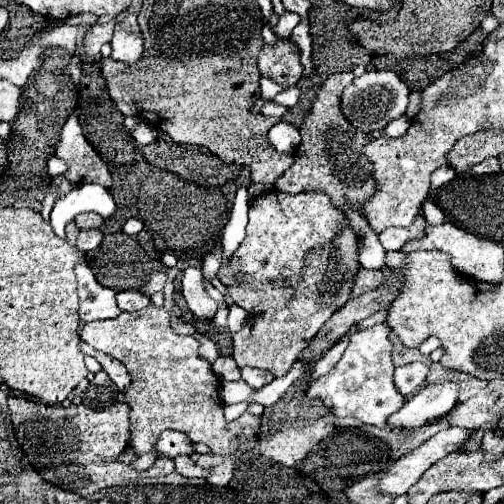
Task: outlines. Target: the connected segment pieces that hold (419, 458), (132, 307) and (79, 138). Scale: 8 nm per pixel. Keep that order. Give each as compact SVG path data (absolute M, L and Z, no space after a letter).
M467 428L441 430L437 436L433 436L419 448L407 452L389 468L389 472L379 484L381 492L387 492L391 496L405 494L423 476L425 470L429 470L437 460L445 458L447 454L461 450L461 446L471 436L473 436L473 430L467 430Z
M125 290L125 292L119 292L117 294L117 304L121 310L125 312L137 312L137 310L143 310L147 308L147 304L151 302L151 298L143 292L135 292L135 290Z
M77 108L65 120L65 126L61 130L61 140L59 140L55 154L69 164L65 178L71 180L73 184L97 182L97 184L103 184L105 188L111 188L113 184L111 172L105 166L103 158L97 154L97 150L85 138Z

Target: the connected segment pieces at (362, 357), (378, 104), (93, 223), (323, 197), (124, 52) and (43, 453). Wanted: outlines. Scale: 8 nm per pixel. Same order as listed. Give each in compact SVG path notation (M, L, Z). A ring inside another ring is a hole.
M375 324L365 330L357 330L349 338L349 346L333 368L333 372L321 376L315 384L311 384L311 396L319 398L335 416L355 416L365 424L377 428L393 428L387 426L387 418L395 414L407 400L395 390L393 382L393 364L391 364L391 342L389 342L389 326Z
M365 72L363 76L355 78L341 96L343 114L345 118L363 132L383 130L391 120L401 118L409 106L411 88L399 80L395 72Z
M79 214L79 216L75 218L75 224L77 224L81 230L85 230L85 228L99 228L101 222L103 222L103 218L97 216L97 214Z
M273 190L269 194L263 194L251 202L247 238L233 254L243 260L241 270L231 272L229 264L223 264L217 276L225 286L235 284L237 274L257 284L267 284L275 276L283 276L291 284L295 284L297 278L301 276L301 266L305 262L307 252L319 250L325 244L329 244L341 226L343 226L343 216L335 210L329 196L323 192L313 192L313 194L303 192L291 196Z
M127 14L123 18L123 22L115 24L111 46L113 46L111 56L115 60L133 62L133 60L141 58L143 38L141 38L141 30L137 24L137 14Z
M23 398L23 402L9 402L9 410L23 452L47 482L87 498L95 494L95 488L117 486L127 478L127 472L133 472L129 464L119 462L119 454L129 446L131 408L127 402L91 410L83 404L47 406Z

